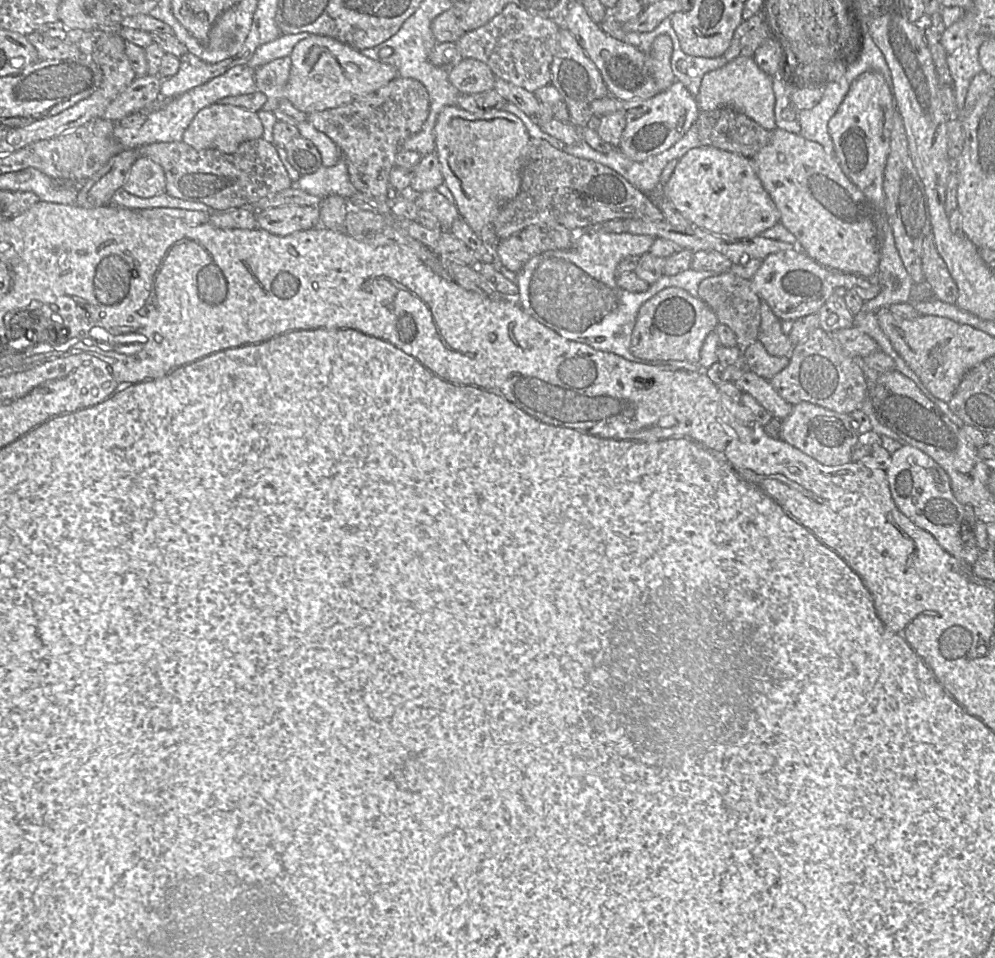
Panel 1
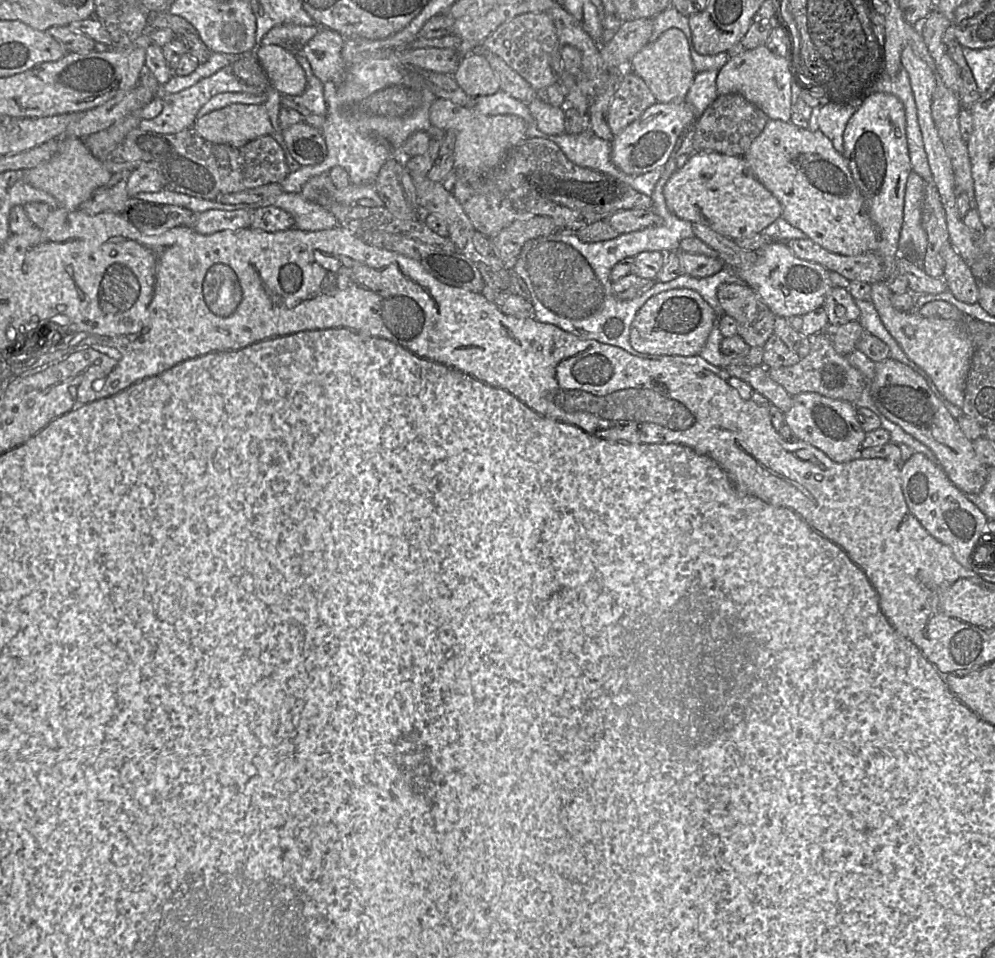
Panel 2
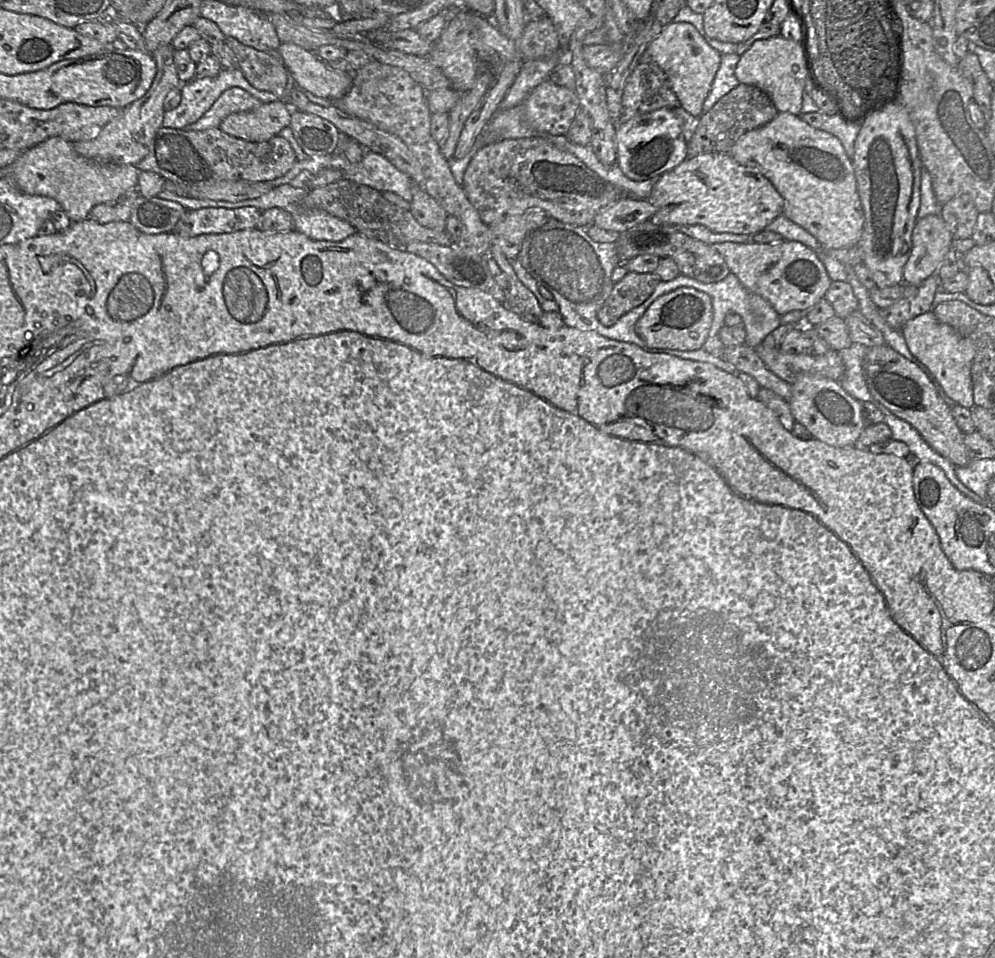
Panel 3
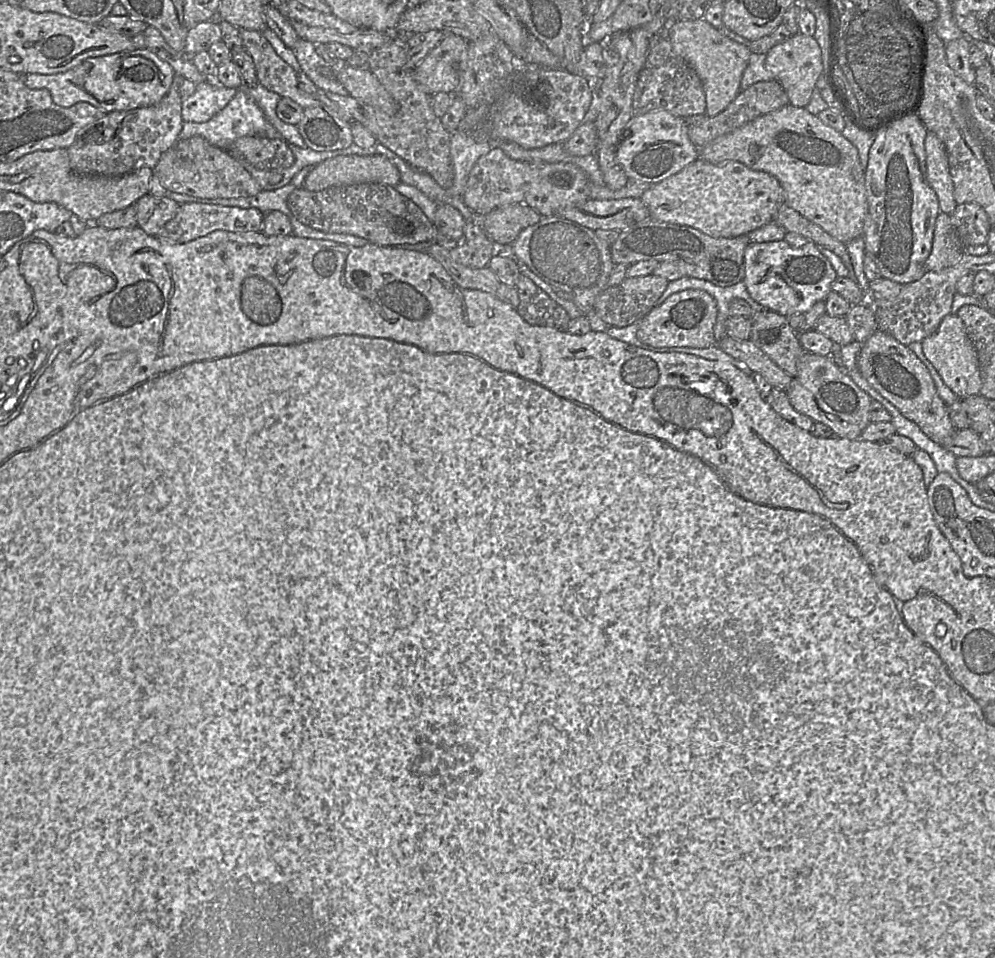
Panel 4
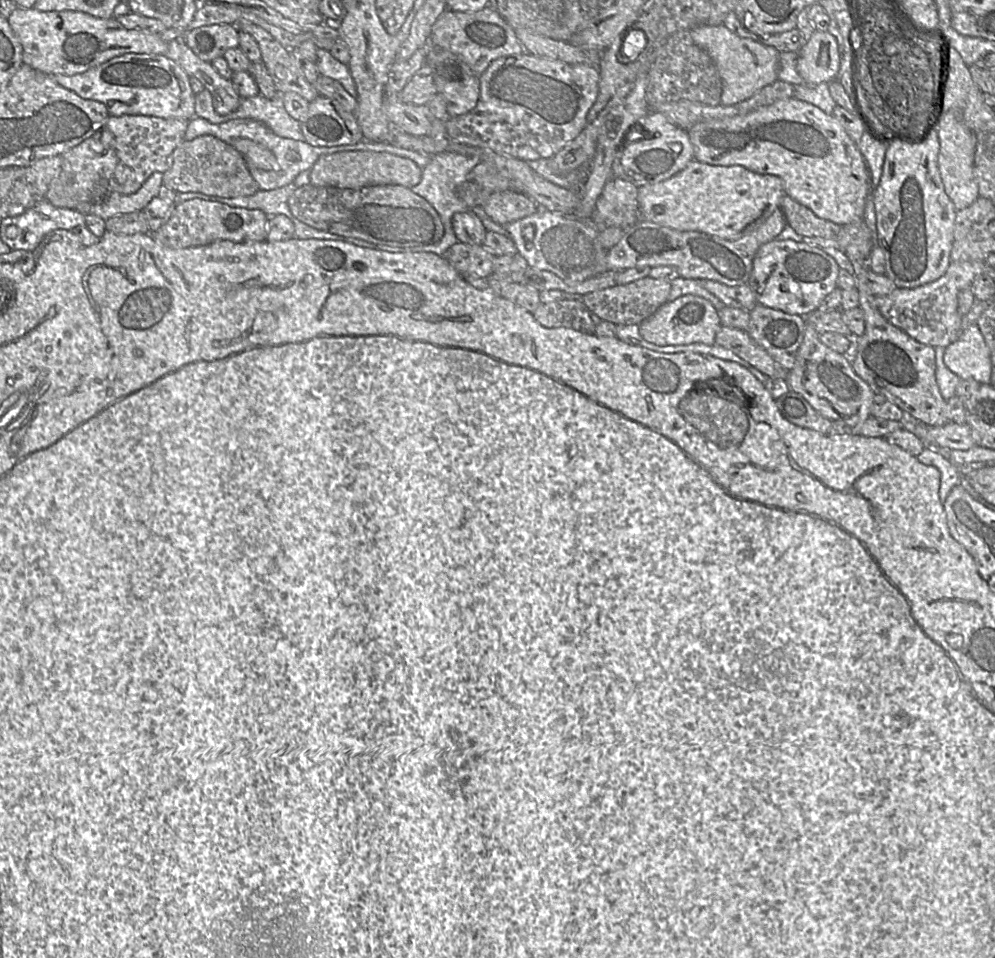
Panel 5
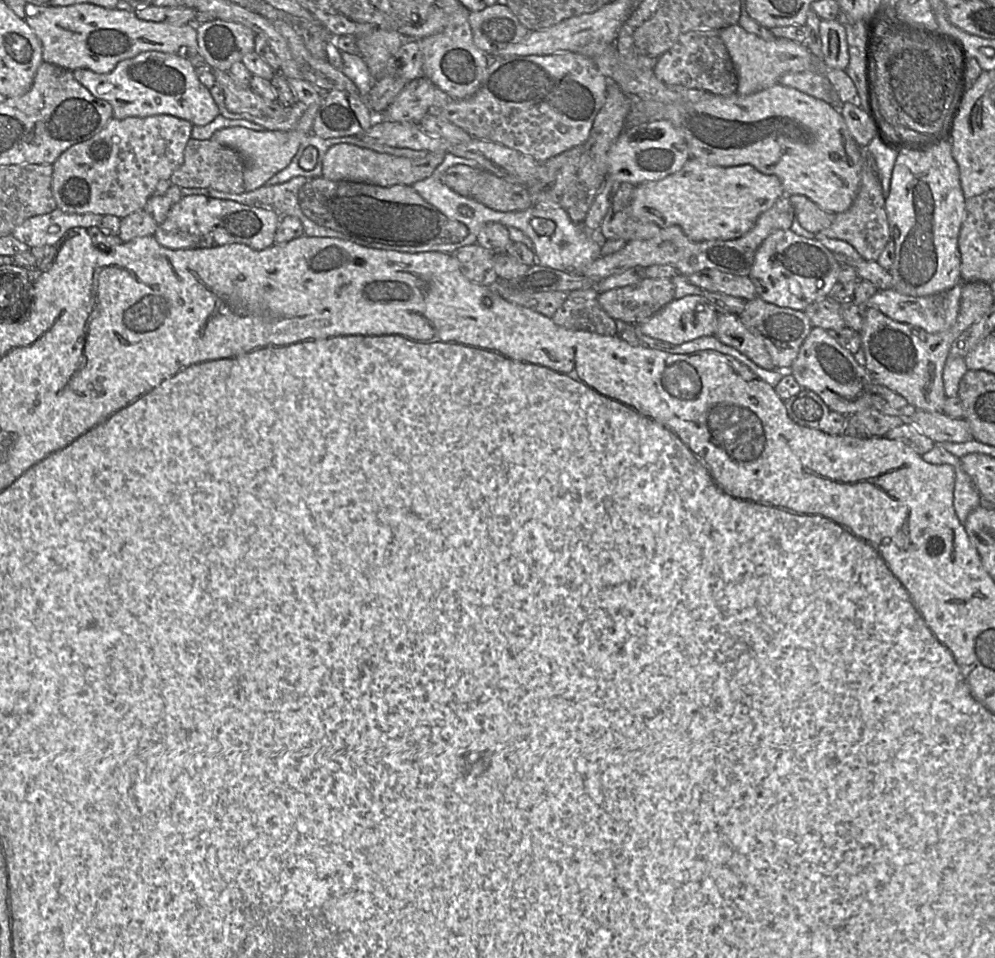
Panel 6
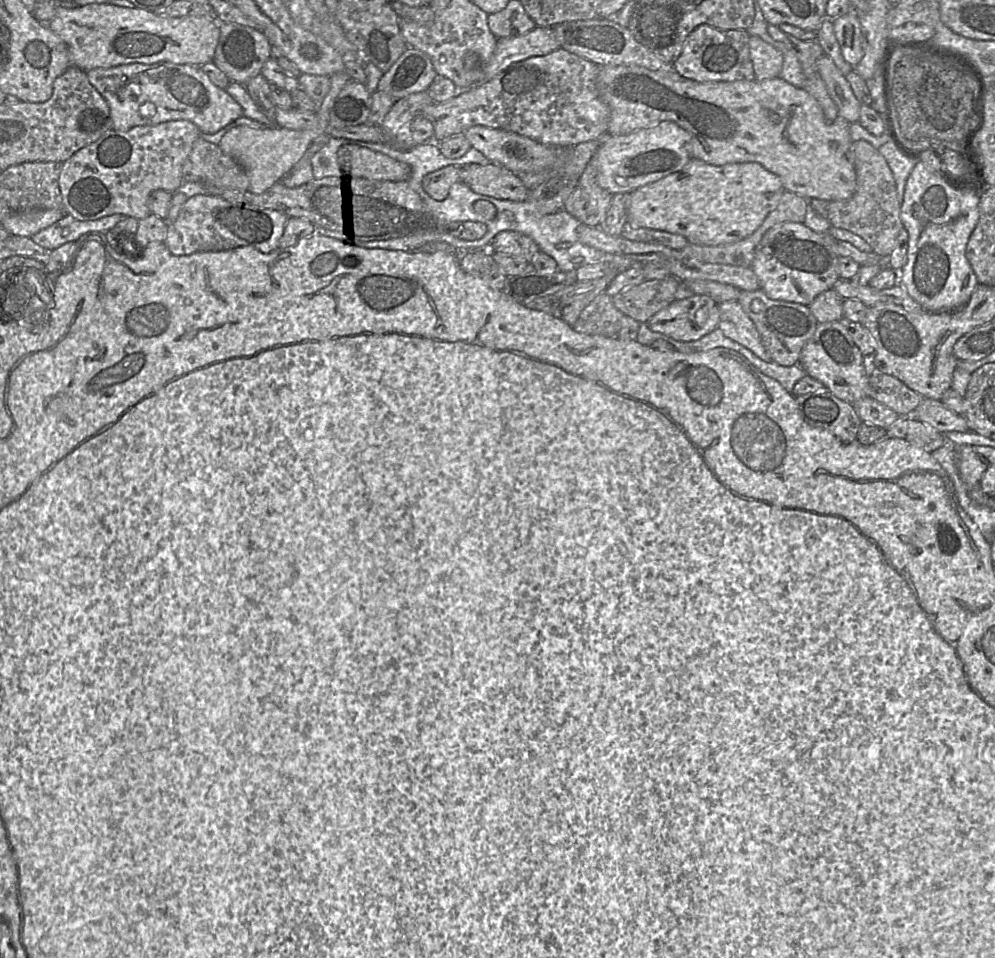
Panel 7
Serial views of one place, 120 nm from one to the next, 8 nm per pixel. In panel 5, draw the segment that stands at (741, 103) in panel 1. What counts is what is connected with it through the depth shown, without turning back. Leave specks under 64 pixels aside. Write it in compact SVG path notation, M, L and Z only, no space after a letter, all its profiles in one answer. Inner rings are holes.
M815 31L797 52L797 72L807 85L832 82L840 63L837 40L828 31Z

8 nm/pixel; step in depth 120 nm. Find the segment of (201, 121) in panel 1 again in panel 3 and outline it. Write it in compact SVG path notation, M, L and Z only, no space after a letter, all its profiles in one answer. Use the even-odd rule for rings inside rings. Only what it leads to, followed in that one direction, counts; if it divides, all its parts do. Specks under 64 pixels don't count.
M278 100L261 104L254 110L230 114L218 129L245 141L263 142L289 127L292 114L286 103Z

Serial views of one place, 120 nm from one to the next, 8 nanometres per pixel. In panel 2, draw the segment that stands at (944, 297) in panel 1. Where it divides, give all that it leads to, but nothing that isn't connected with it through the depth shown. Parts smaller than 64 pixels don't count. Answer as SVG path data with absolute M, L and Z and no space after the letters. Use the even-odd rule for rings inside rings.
M949 242L940 249L940 255L945 262L942 279L947 284L948 291L961 302L978 303L979 283L973 275L971 267Z

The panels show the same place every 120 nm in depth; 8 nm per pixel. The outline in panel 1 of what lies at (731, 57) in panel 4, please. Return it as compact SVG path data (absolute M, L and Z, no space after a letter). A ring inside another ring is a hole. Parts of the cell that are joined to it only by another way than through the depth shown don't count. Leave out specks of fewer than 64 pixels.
M664 34L654 40L650 54L646 55L648 71L653 76L659 92L667 90L677 81L671 67L672 53L672 39Z

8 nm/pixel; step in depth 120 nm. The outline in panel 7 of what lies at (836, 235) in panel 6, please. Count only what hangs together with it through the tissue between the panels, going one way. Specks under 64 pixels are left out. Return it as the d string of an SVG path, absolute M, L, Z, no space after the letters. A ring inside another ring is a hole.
M865 140L854 142L854 166L856 190L846 200L831 201L827 207L827 219L832 227L853 232L862 237L881 257L889 257L903 228L897 198L897 188L892 171L884 156Z

